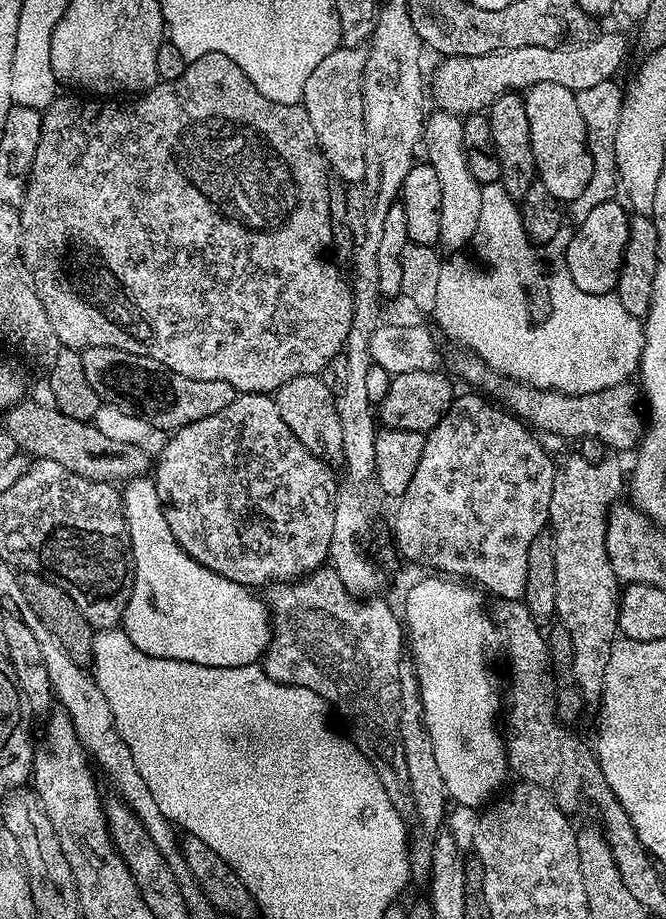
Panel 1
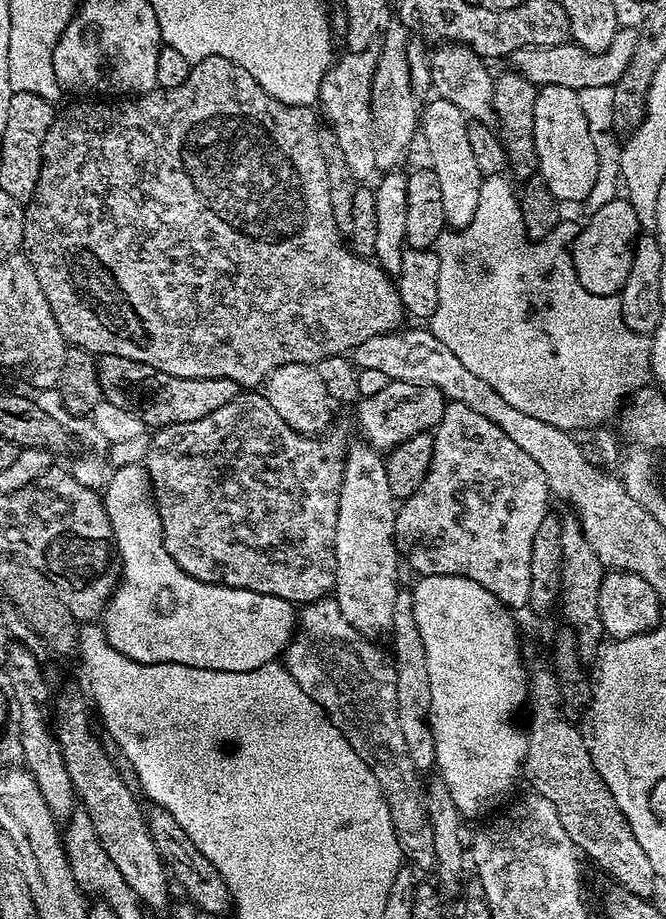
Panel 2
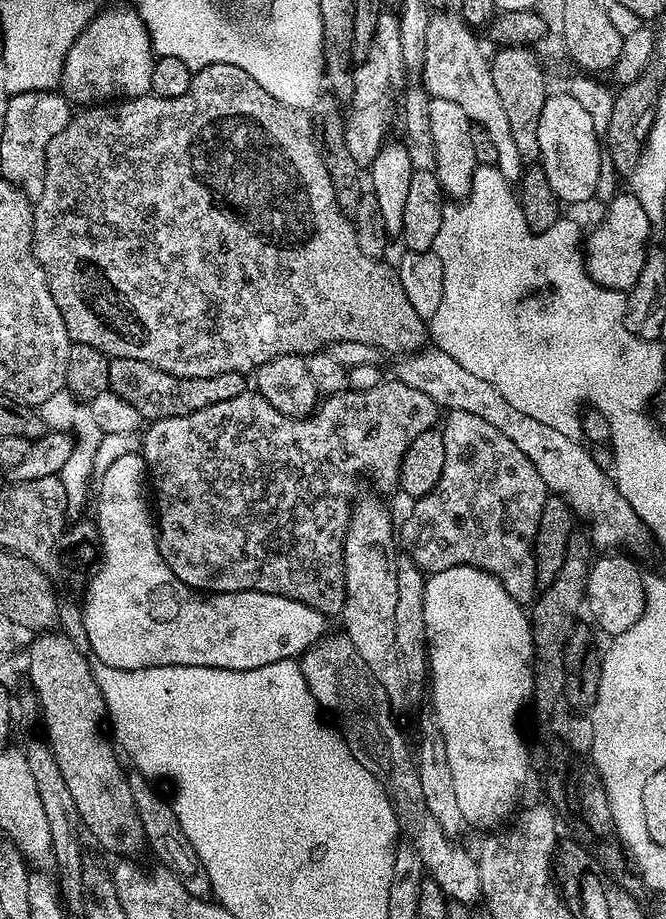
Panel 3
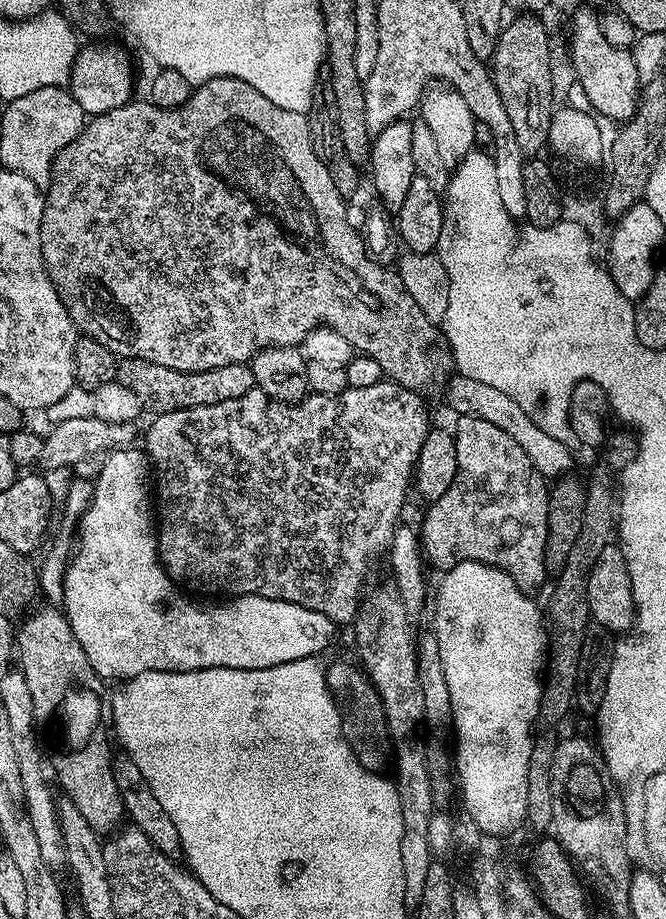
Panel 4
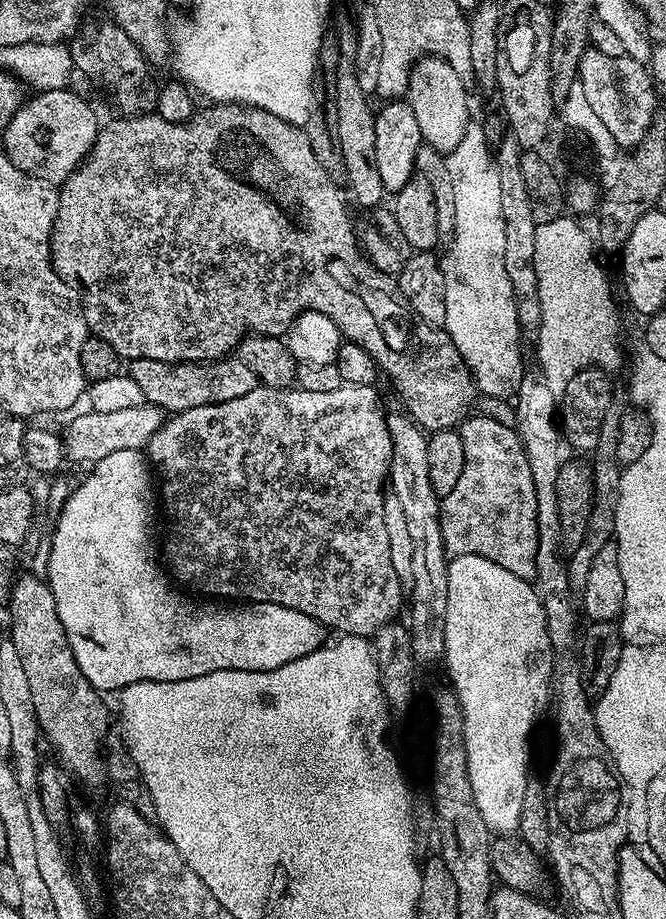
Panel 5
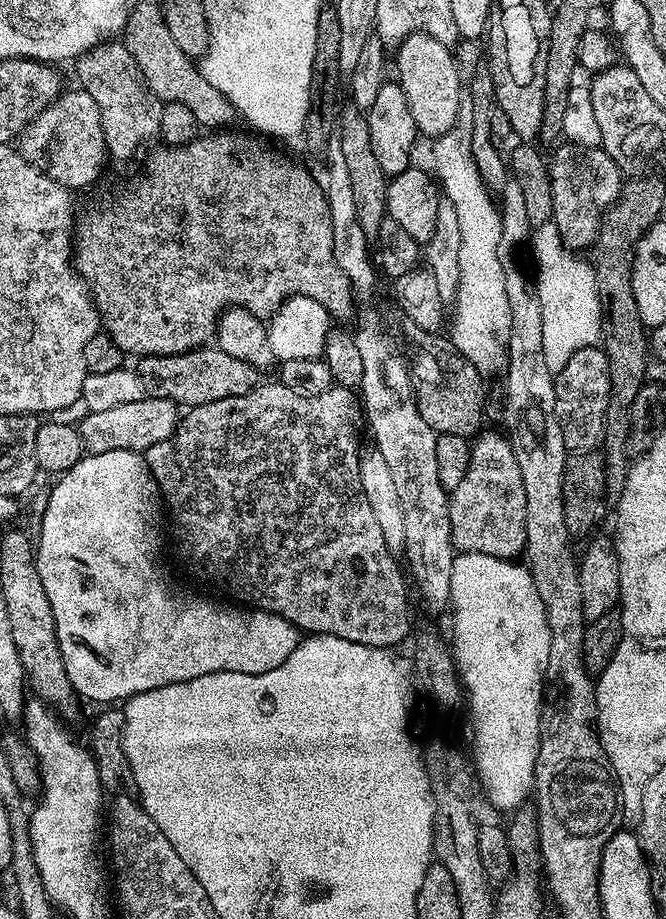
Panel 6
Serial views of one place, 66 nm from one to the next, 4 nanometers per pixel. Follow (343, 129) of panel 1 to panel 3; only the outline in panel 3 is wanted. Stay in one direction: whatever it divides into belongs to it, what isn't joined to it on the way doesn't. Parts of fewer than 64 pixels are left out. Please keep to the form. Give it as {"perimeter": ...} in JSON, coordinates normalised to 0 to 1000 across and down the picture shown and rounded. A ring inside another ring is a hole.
{"perimeter":[[[583,11],[572,12],[556,59],[533,71],[532,98],[526,106],[529,114],[524,118],[521,114],[517,132],[520,159],[526,159],[532,176],[544,181],[559,180],[572,157],[578,156],[581,148],[577,147],[581,146],[583,134],[589,131],[589,86],[602,81],[605,73],[599,21],[593,16],[587,17]]]}

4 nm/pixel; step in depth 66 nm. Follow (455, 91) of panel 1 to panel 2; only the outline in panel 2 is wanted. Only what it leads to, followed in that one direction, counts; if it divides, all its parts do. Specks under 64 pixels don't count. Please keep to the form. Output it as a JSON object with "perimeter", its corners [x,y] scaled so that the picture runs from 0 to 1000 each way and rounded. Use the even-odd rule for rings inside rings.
{"perimeter":[[[929,29],[916,50],[904,57],[880,55],[863,46],[848,46],[812,52],[772,54],[766,62],[767,73],[806,94],[847,94],[871,99],[881,95],[925,91],[956,53],[958,30]]]}

